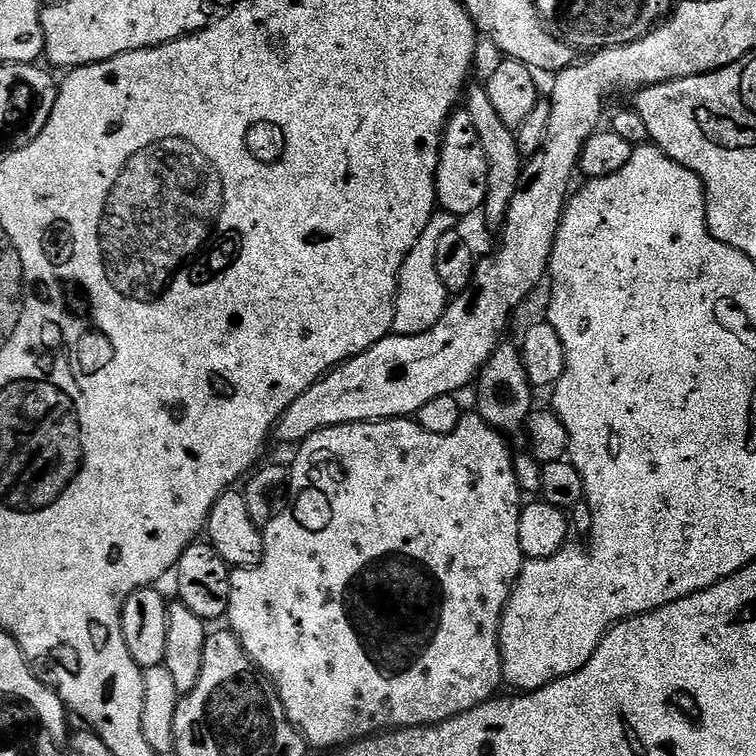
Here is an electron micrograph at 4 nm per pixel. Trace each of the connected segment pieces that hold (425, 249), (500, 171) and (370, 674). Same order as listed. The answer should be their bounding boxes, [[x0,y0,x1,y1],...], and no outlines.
[[392,211,454,336],[466,83,522,225],[226,412,526,750]]

